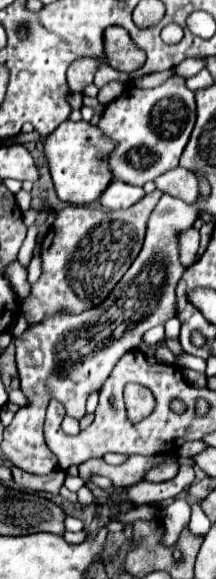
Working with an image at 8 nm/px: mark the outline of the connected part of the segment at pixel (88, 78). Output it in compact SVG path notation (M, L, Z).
M81 57L81 59L73 61L67 69L69 89L73 93L83 93L83 89L93 83L93 77L95 77L99 65L101 65L101 61L95 57Z

